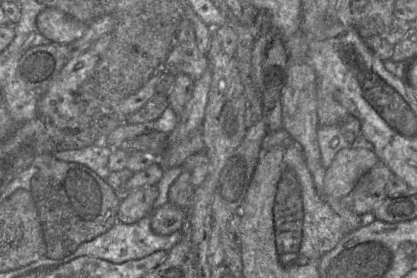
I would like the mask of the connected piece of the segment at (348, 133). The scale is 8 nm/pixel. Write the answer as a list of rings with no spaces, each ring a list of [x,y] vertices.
[[[349,117],[339,125],[319,126],[317,141],[320,150],[321,164],[328,169],[336,154],[345,148],[362,148],[373,151],[374,146],[361,133],[360,121]]]

